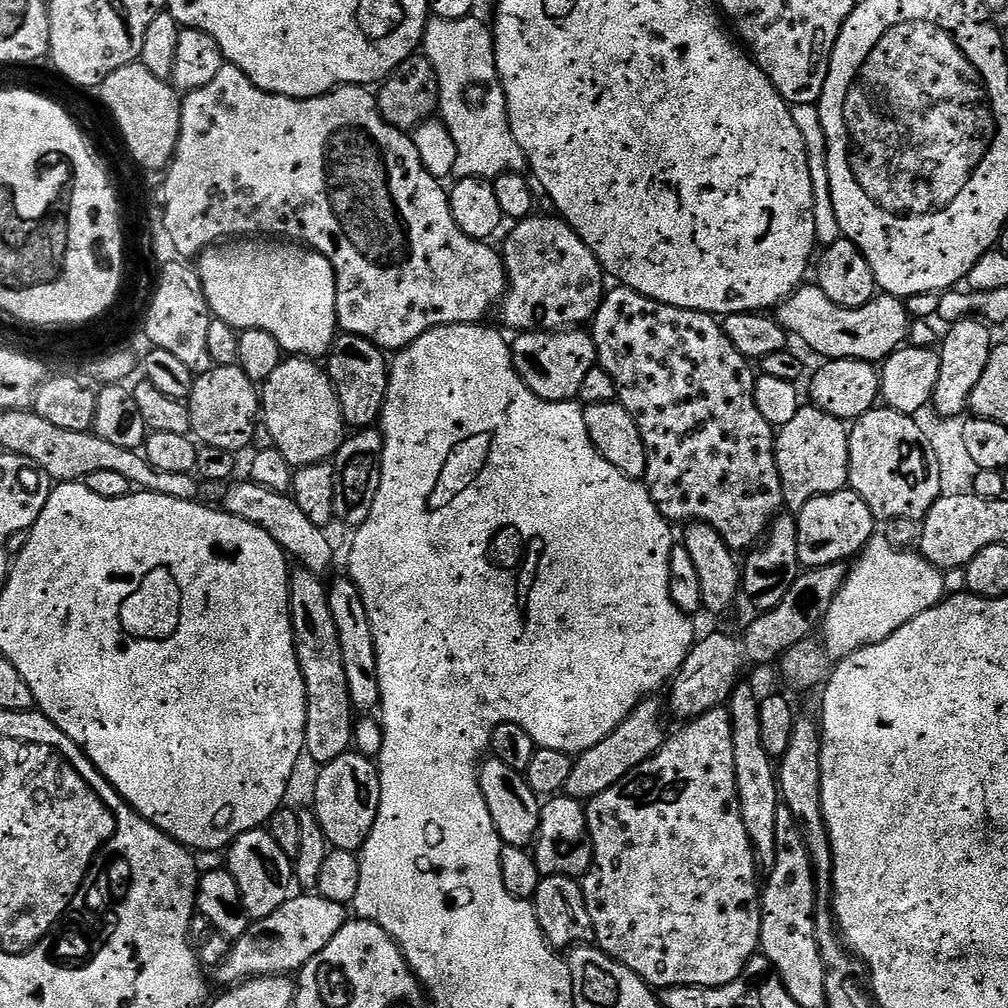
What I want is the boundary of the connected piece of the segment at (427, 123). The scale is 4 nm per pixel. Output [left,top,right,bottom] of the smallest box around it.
[414,15,528,181]

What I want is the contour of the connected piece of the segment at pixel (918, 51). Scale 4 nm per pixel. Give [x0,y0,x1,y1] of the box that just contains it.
[850,22,996,216]

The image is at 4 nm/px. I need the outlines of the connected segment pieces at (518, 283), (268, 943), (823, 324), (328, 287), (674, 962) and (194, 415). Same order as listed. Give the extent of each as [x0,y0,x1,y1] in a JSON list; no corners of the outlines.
[[498,214,604,333],[214,894,350,986],[774,282,910,362],[198,238,338,358],[582,708,762,990],[187,366,262,454]]

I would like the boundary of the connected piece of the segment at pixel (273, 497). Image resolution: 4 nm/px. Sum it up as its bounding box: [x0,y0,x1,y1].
[223,478,332,577]

